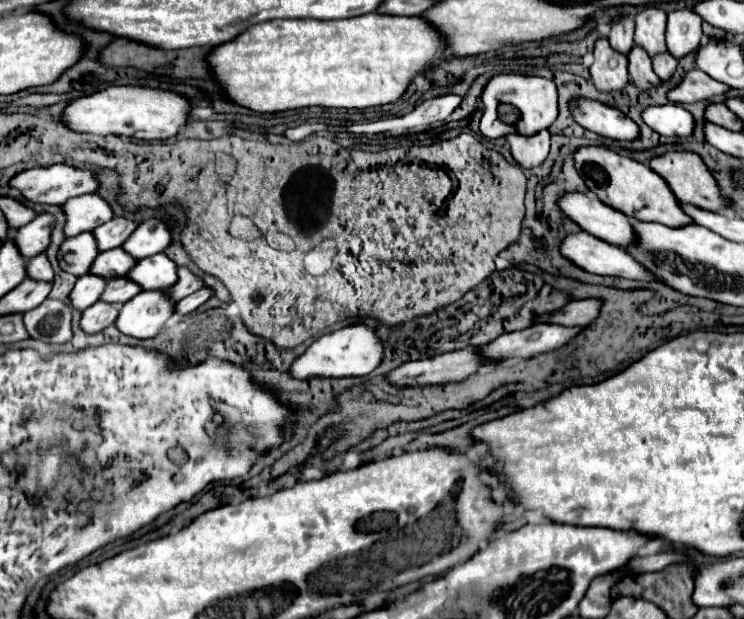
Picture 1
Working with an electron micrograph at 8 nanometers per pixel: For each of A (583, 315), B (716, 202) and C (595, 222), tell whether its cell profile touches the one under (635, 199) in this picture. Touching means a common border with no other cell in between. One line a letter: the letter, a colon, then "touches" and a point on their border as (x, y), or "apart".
A: apart
B: touches (665, 182)
C: touches (609, 205)

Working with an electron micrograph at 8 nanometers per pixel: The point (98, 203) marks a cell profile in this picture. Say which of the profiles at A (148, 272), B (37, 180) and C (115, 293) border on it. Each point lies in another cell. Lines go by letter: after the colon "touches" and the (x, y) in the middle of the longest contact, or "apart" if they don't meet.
A: apart
B: touches (78, 196)
C: apart

